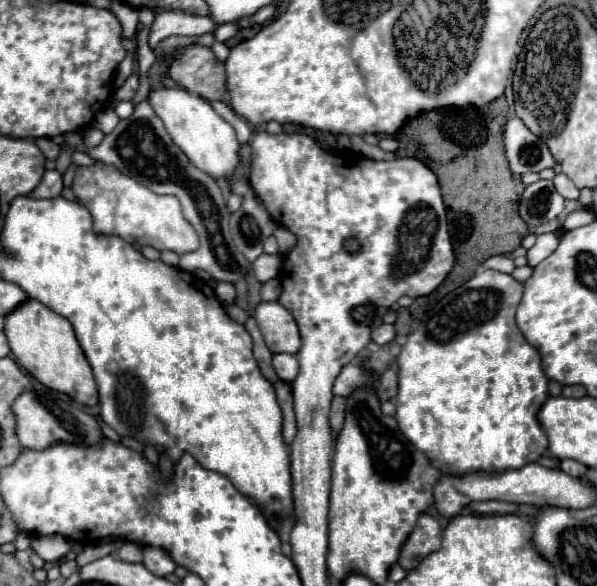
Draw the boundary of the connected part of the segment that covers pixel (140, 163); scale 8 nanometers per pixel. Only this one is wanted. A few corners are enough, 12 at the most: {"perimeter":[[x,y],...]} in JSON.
{"perimeter":[[148,97],[98,147],[73,151],[178,197],[200,247],[178,267],[236,283],[232,243],[220,187],[170,139]]}

